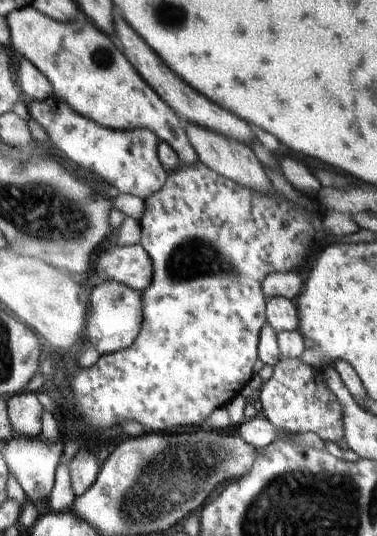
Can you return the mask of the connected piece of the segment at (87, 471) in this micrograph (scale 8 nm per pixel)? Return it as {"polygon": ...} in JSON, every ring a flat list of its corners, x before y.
{"polygon":[[79,450,68,464,70,482,75,496,83,496,97,480,99,464,96,455]]}

